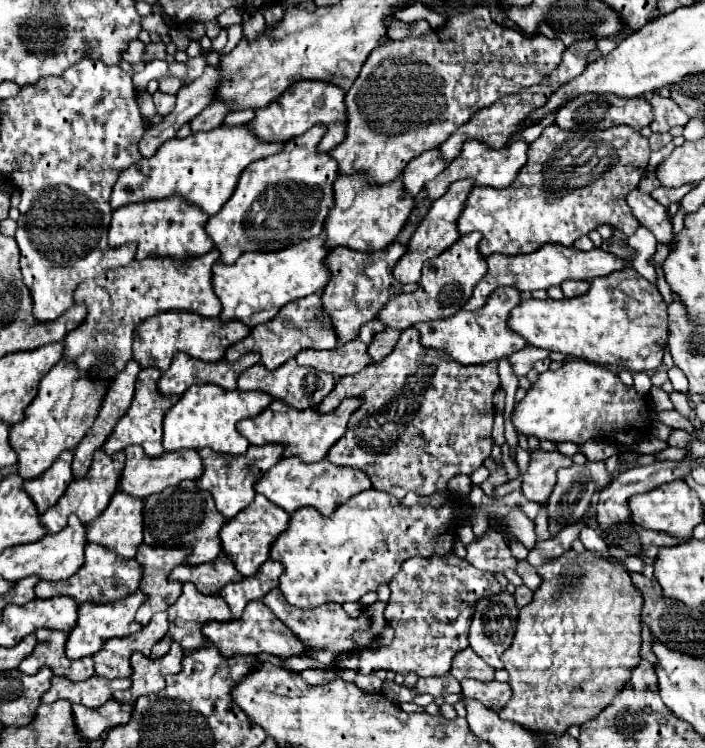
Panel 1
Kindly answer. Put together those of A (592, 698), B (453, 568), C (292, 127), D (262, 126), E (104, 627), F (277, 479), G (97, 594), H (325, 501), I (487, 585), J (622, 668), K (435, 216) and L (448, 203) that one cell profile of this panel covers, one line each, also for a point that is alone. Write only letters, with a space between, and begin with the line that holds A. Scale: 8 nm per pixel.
A J
B I
C D
E
F H
G
K L

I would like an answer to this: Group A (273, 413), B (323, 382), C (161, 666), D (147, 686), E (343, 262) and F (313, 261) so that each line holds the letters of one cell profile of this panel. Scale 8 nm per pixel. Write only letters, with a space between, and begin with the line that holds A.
A
B
C D
E
F

